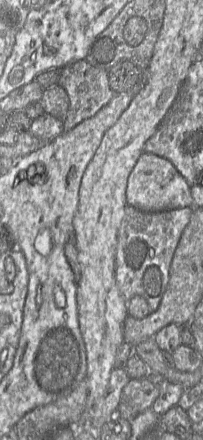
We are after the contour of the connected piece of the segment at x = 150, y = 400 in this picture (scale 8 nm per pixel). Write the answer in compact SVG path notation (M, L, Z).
M148 377L130 379L123 388L116 416L132 420L141 412L151 408L159 391L160 387Z

